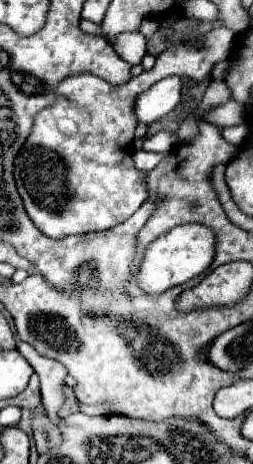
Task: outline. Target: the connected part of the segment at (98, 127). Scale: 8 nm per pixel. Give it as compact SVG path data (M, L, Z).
M218 27L218 29L212 29L206 37L202 37L202 41L172 45L168 51L164 51L158 57L156 67L152 71L144 71L142 75L132 77L128 83L122 83L122 85L110 85L108 81L88 73L68 77L58 85L56 105L36 115L32 133L26 139L20 151L20 157L16 161L16 187L20 191L20 197L24 199L24 207L30 219L46 237L62 239L68 235L82 235L82 233L110 229L122 223L124 219L128 219L148 199L148 185L146 185L148 173L136 169L132 161L132 153L134 153L132 141L134 141L134 129L136 129L134 103L138 95L148 91L156 81L168 75L182 75L196 83L204 81L212 65L216 65L218 61L224 61L230 55L234 37L236 37L234 31L228 31L226 27Z

